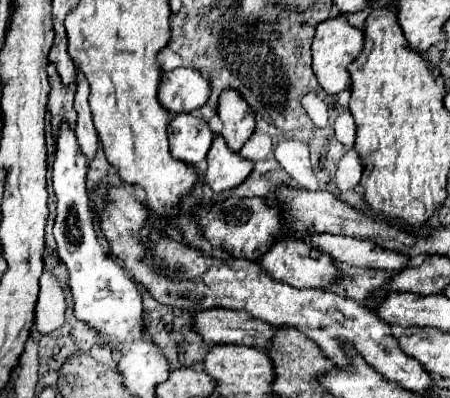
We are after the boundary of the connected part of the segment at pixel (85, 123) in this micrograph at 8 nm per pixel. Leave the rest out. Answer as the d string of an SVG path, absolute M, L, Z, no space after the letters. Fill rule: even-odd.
M78 75L78 91L74 99L74 109L78 113L78 123L76 123L76 139L80 145L82 155L90 161L96 155L98 149L98 135L92 125L92 115L88 107L88 83L84 83L84 75Z

